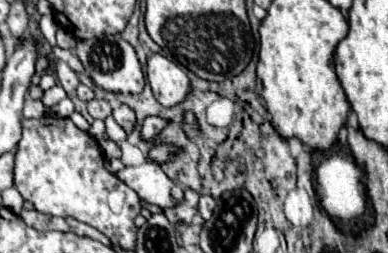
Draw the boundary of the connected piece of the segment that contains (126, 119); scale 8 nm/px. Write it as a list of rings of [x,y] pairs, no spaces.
[[[124,104],[122,108],[116,108],[116,110],[112,112],[112,116],[114,116],[114,120],[126,130],[126,134],[132,134],[132,130],[134,130],[134,126],[136,126],[136,114],[134,114],[134,110],[130,110],[130,108]]]

